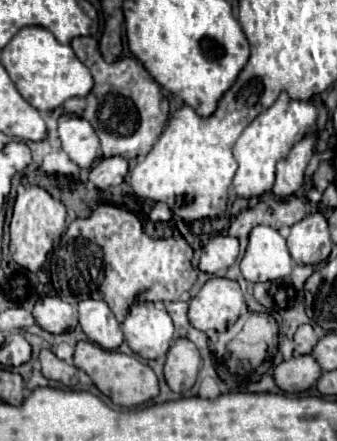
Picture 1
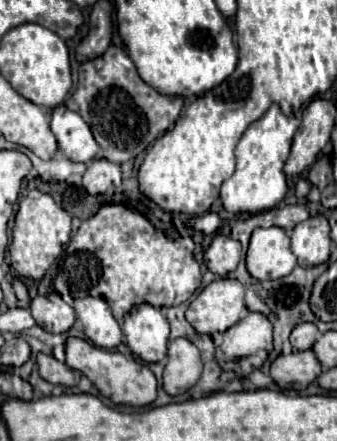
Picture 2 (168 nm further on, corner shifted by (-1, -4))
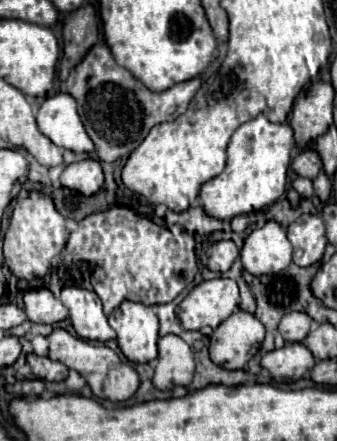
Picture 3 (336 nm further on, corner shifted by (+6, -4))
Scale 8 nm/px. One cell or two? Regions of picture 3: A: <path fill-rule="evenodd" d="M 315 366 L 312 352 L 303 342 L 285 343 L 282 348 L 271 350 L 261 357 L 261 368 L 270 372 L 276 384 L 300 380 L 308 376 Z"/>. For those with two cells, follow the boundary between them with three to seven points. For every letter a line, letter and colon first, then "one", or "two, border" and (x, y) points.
A: one

